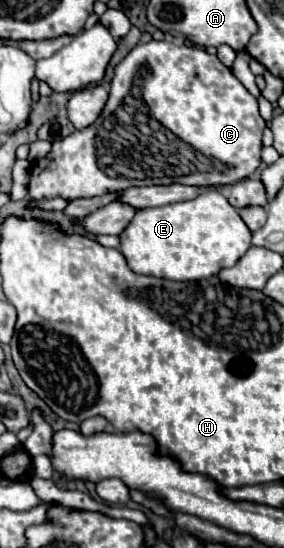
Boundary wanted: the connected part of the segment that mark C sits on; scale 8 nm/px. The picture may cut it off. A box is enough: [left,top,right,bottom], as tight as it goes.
[29,41,265,201]

